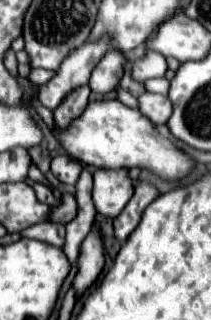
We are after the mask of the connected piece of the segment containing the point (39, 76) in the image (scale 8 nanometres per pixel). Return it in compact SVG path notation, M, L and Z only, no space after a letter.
M38 68L31 70L28 79L37 85L42 85L47 83L54 75L55 71Z

